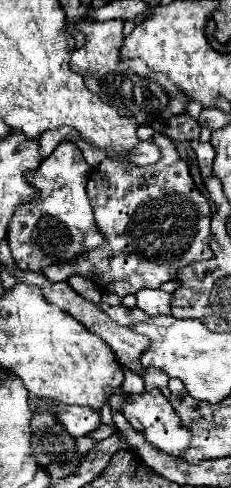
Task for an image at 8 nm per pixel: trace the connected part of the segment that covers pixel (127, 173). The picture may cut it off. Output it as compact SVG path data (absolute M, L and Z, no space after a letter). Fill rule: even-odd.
M156 132L154 144L162 150L162 158L154 166L131 168L106 158L92 168L88 180L88 198L94 210L94 220L106 242L74 262L62 266L48 266L42 274L48 280L68 280L72 274L92 280L102 292L126 296L142 288L160 288L160 284L174 280L176 272L192 262L210 260L210 220L212 210L208 200L194 186L188 164L178 156L170 138ZM142 180L156 180L154 188L144 188Z

